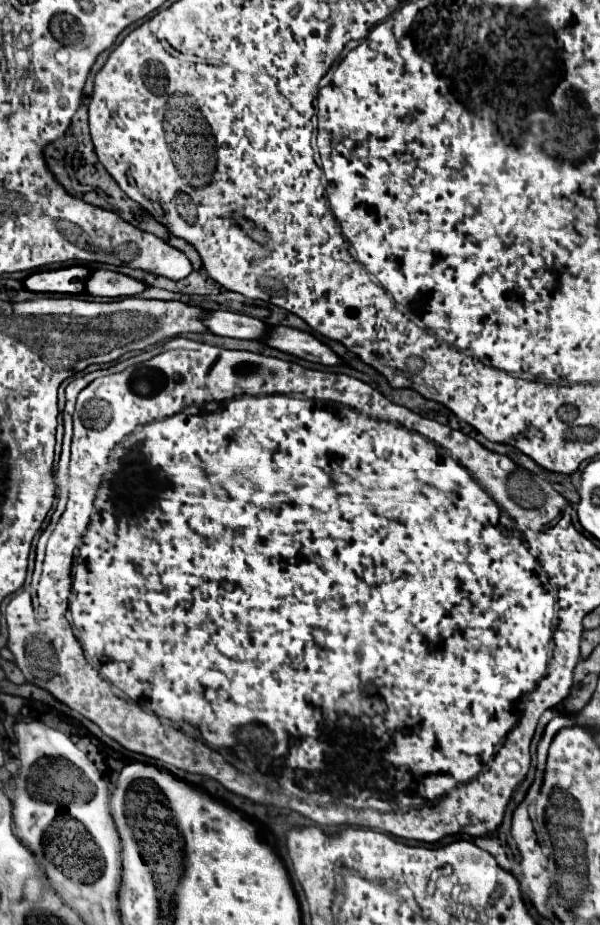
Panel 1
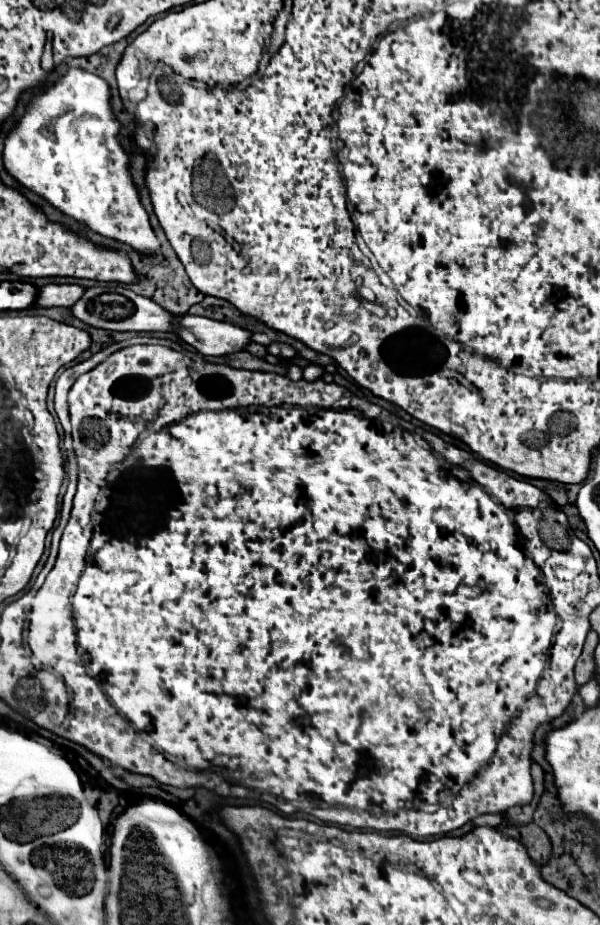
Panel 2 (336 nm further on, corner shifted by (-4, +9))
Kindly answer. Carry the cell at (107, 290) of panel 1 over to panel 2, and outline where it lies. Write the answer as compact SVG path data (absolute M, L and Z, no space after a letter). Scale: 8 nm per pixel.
M46 284L40 288L40 296L36 300L38 306L74 306L82 294L86 292L80 284Z

